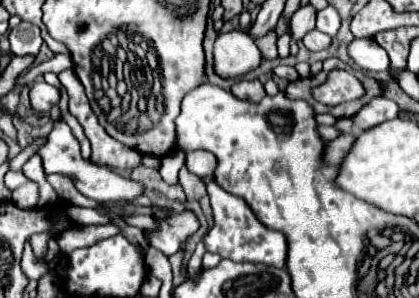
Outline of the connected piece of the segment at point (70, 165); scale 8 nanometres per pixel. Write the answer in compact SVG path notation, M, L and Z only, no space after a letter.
M64 119L54 123L54 129L48 135L46 145L42 147L42 163L44 163L44 173L58 173L58 175L70 177L74 187L82 195L86 195L86 197L90 197L90 199L94 199L98 203L102 203L102 201L118 201L118 199L134 199L134 197L138 197L142 193L142 185L138 185L138 183L134 183L130 179L124 179L124 177L116 175L114 171L110 171L106 167L98 167L90 159L84 159L80 155L78 139L72 135L72 131L70 131L70 127L66 125Z

